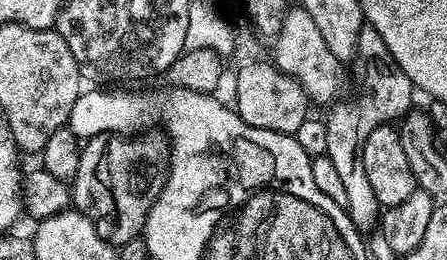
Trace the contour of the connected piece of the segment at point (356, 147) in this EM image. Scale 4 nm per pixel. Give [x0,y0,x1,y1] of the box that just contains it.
[324,23,416,235]

